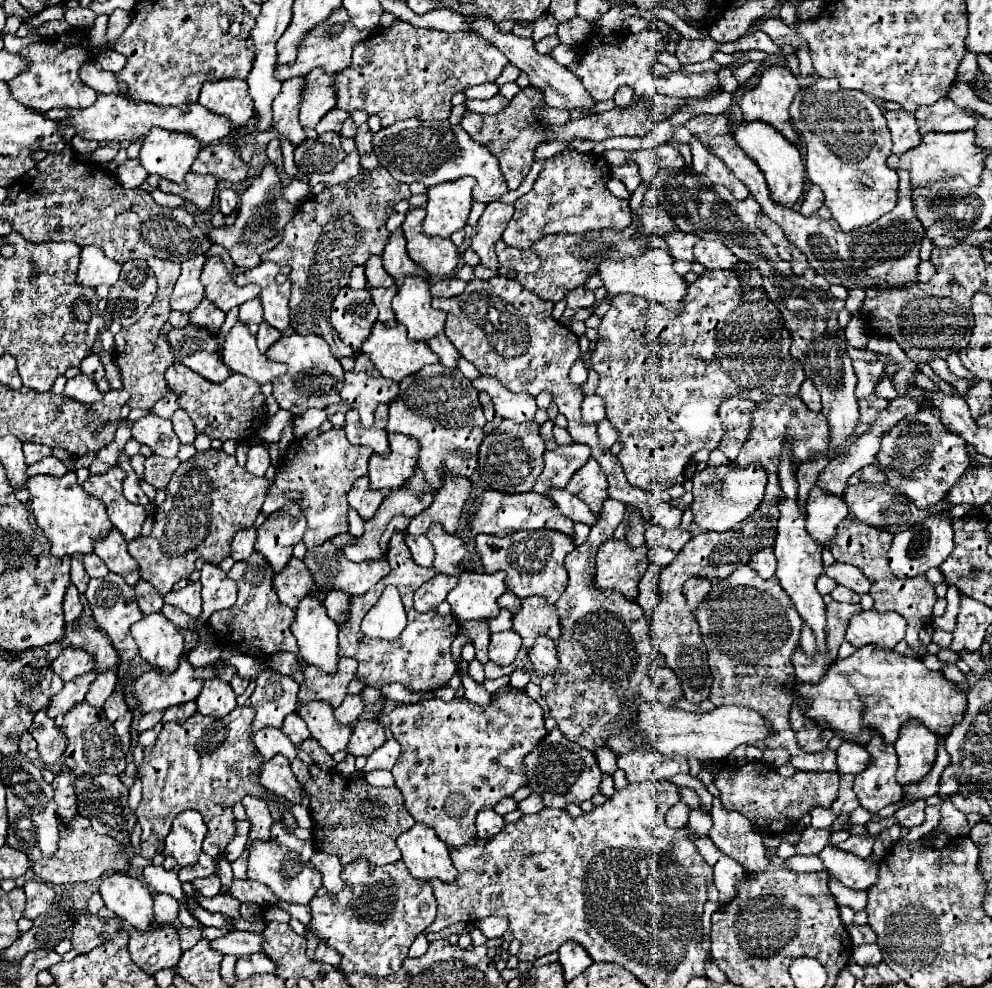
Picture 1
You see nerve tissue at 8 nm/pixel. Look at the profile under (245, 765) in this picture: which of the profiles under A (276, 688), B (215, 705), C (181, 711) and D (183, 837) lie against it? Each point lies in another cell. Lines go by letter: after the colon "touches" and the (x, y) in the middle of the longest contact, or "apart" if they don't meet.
A: touches (254, 716)
B: touches (213, 716)
C: touches (180, 721)
D: touches (203, 821)

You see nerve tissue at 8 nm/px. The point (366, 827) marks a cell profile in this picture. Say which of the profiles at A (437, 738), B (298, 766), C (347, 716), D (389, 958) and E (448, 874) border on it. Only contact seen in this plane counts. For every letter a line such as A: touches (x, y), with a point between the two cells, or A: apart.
A: touches (403, 803)
B: touches (309, 776)
C: apart
D: touches (371, 862)
E: touches (398, 837)

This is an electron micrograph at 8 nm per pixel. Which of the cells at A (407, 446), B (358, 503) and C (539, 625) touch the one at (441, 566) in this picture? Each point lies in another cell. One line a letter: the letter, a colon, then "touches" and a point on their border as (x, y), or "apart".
A: apart
B: apart
C: apart

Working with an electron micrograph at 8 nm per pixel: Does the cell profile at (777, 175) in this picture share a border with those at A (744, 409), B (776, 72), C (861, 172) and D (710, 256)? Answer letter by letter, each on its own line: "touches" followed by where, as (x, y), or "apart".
A: apart
B: touches (774, 128)
C: touches (804, 163)
D: apart

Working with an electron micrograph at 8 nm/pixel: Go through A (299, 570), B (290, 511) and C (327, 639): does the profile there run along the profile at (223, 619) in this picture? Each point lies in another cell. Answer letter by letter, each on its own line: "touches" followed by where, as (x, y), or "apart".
A: touches (277, 595)
B: touches (265, 561)
C: touches (293, 633)

